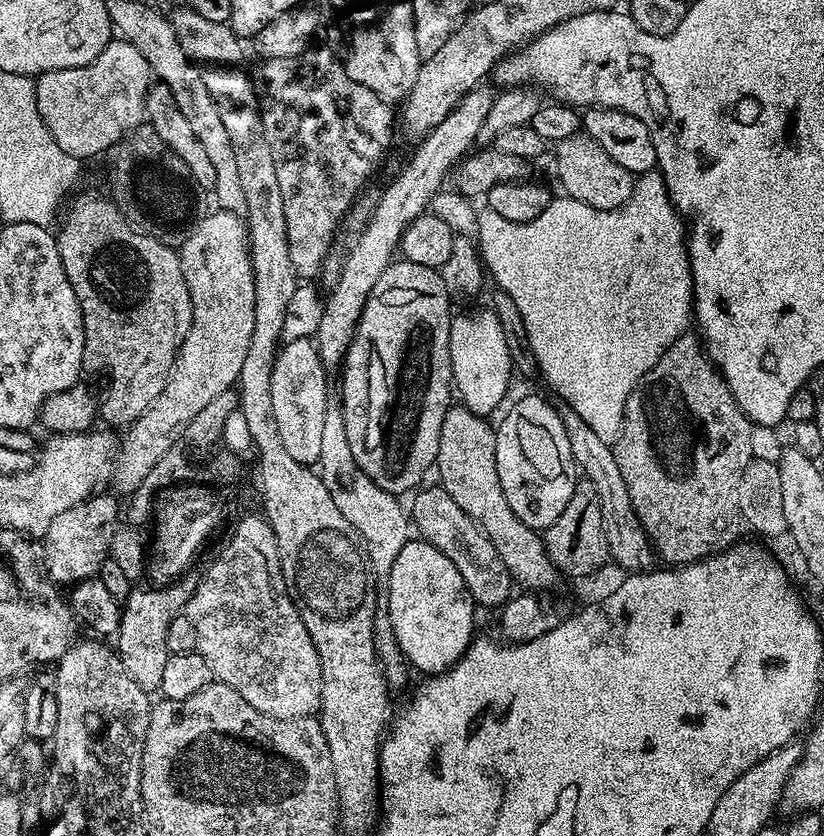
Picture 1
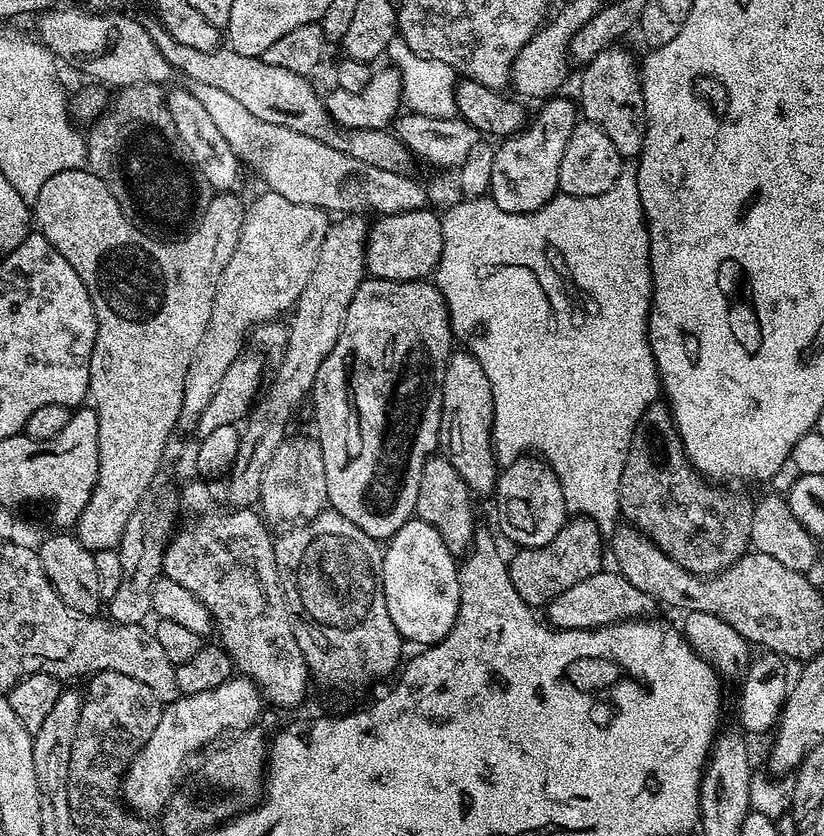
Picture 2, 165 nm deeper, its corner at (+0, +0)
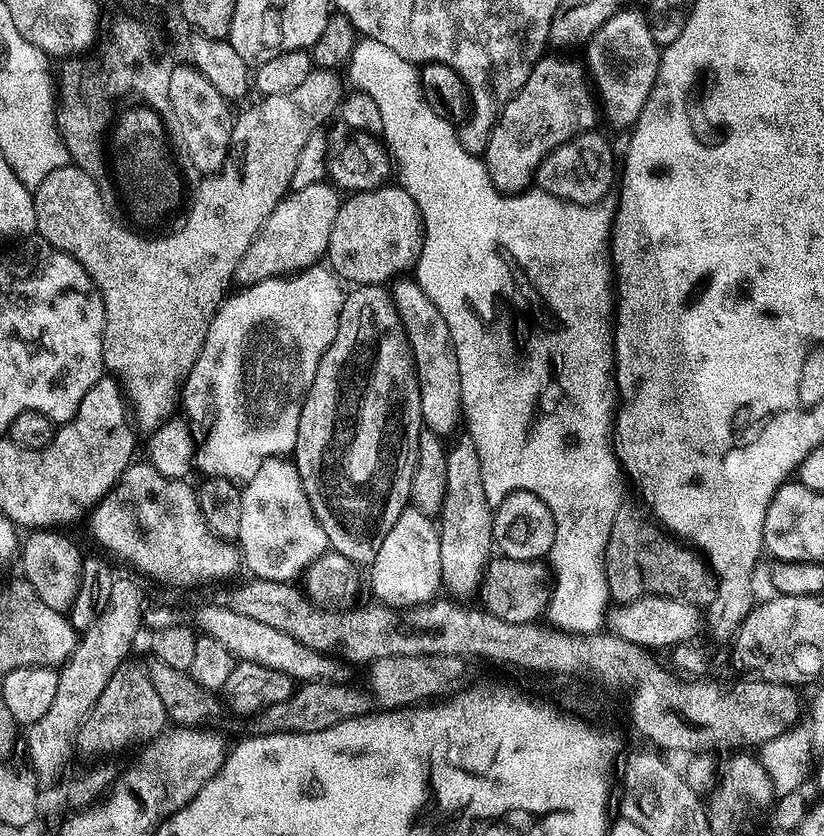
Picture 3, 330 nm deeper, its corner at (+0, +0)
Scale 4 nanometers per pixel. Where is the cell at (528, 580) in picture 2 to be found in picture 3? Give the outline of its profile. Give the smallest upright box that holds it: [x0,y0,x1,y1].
[478,554,552,624]

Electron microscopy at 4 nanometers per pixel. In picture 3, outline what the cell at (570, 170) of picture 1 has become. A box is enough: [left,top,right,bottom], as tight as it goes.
[534,131,618,204]

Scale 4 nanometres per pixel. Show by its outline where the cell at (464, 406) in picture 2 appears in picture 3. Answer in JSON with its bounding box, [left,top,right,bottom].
[390,278,462,437]

